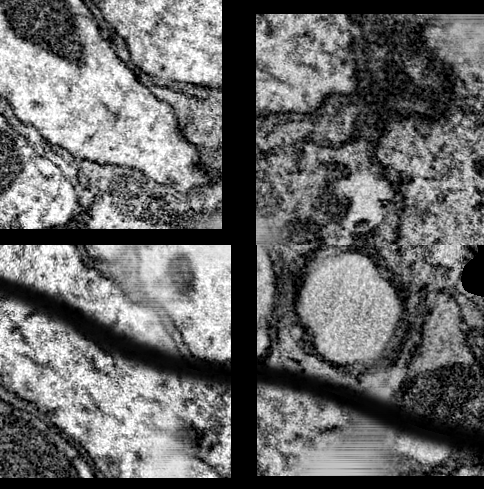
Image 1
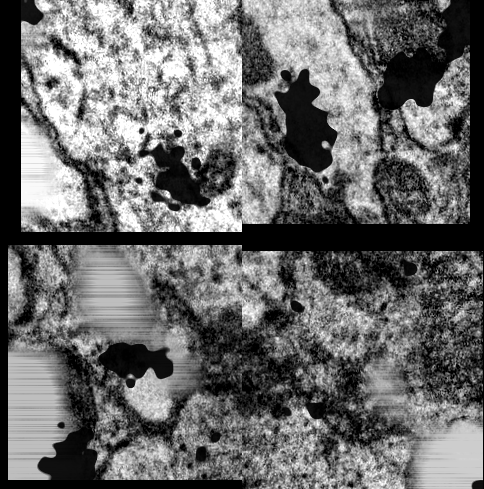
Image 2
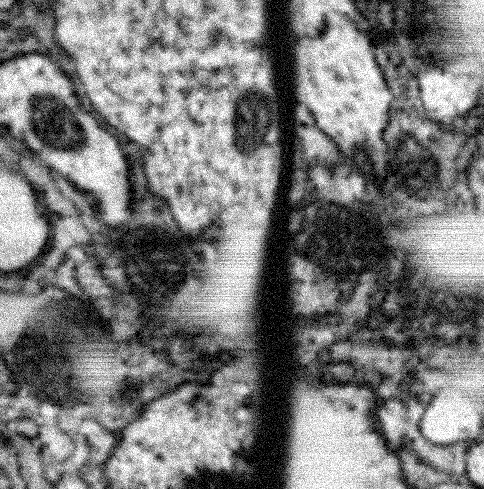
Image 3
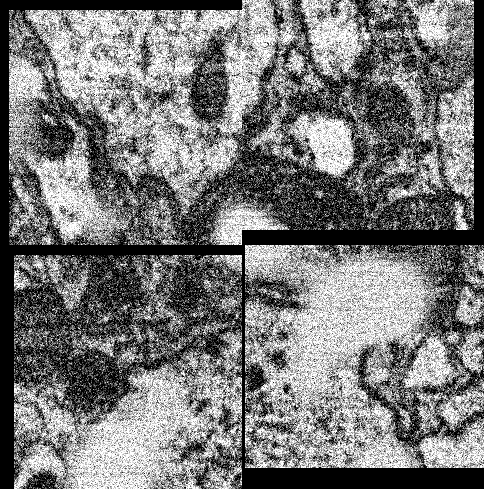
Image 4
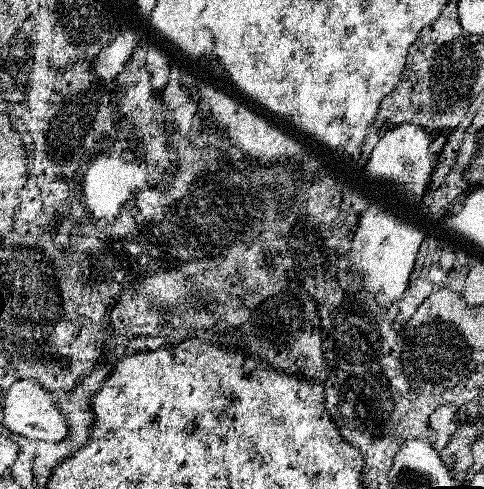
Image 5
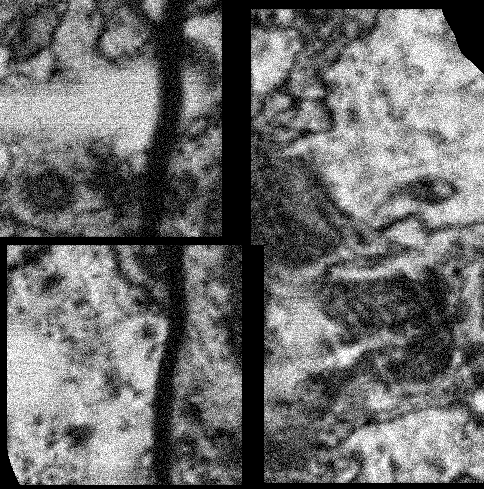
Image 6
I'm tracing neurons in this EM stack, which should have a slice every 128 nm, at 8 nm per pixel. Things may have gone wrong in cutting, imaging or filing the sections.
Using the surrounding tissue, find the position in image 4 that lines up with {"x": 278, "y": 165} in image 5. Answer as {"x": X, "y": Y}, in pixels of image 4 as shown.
{"x": 186, "y": 149}

